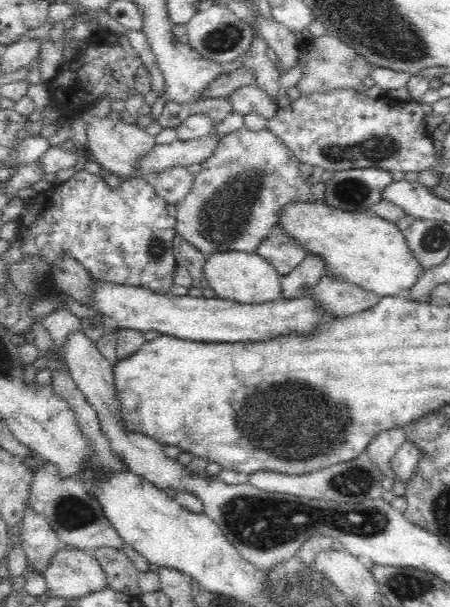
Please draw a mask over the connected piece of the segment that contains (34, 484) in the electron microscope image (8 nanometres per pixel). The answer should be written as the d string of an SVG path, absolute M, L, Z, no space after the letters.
M63 303L58 310L51 312L47 317L41 319L41 324L49 332L53 339L53 350L49 352L48 359L57 362L56 369L51 370L51 389L55 395L59 395L67 405L71 407L75 421L79 425L81 435L85 437L89 450L87 456L83 458L83 470L73 474L71 477L62 478L56 464L44 462L43 466L34 469L31 484L29 484L28 504L38 516L49 524L49 527L57 534L61 544L67 547L74 547L85 551L99 550L99 548L111 548L112 550L123 550L124 554L134 563L139 574L145 574L154 570L154 567L147 563L147 560L140 556L133 548L125 545L119 537L115 527L109 523L107 515L103 513L103 508L95 498L95 489L99 479L106 479L113 473L122 473L128 470L127 463L113 450L111 441L102 431L100 420L95 409L90 405L87 397L79 390L73 380L68 366L64 362L63 348L67 336L75 330L81 330L81 318L71 312L68 305Z

